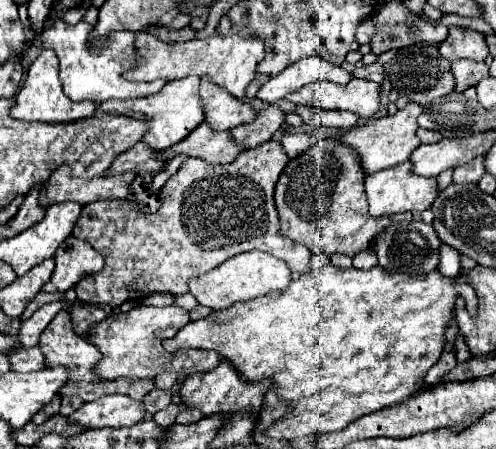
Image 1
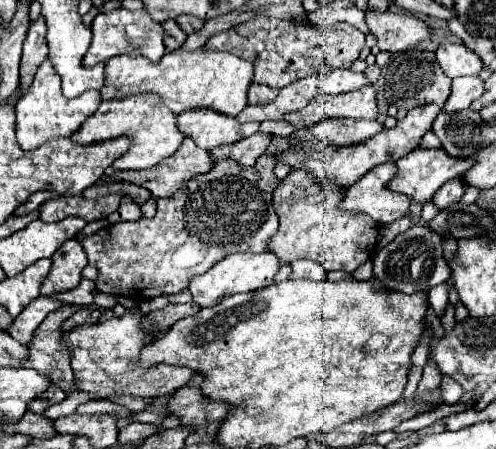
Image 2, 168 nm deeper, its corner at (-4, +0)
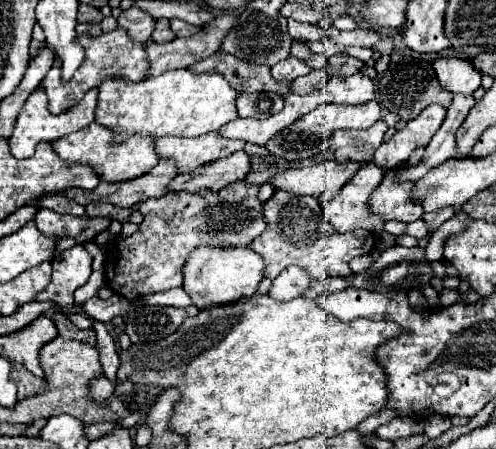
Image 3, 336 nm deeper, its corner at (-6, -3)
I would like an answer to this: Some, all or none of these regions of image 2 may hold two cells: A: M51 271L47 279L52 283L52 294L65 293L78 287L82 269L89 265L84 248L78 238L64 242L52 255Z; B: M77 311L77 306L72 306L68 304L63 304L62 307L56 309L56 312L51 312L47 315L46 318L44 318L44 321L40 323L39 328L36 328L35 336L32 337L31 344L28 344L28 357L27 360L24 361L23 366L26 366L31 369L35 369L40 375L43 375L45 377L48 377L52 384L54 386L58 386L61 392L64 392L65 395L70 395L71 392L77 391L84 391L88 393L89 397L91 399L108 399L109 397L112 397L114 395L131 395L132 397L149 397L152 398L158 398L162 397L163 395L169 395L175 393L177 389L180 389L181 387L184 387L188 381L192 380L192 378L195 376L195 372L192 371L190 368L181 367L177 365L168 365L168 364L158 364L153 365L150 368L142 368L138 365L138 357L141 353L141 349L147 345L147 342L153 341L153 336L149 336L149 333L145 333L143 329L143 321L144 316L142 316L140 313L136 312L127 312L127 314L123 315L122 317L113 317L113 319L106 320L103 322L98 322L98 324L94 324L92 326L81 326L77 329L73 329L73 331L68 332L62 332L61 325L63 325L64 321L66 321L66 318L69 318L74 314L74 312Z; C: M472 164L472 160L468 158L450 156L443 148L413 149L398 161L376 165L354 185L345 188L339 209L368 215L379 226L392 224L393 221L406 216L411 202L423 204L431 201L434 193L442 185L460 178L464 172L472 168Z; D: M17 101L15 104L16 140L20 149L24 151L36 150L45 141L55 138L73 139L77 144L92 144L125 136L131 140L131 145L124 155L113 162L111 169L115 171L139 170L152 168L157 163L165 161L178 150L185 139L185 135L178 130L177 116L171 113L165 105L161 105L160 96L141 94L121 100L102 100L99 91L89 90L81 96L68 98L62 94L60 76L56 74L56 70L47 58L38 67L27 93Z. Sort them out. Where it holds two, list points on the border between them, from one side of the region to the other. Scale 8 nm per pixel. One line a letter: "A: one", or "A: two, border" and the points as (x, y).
A: one
B: two, border (62, 332), (60, 338), (70, 352), (69, 362), (73, 381), (77, 389)
C: two, border (395, 162), (396, 171), (386, 185), (393, 191), (404, 194), (411, 201)
D: two, border (103, 100), (87, 119), (69, 138)

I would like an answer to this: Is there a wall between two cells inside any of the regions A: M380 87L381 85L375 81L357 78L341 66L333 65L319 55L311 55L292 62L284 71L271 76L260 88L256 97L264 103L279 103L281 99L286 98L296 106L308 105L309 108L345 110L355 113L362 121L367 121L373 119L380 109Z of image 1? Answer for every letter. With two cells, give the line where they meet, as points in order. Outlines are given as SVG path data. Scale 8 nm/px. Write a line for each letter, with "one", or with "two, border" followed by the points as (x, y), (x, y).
A: two, border (353, 77), (344, 84), (330, 80), (313, 80), (285, 97)

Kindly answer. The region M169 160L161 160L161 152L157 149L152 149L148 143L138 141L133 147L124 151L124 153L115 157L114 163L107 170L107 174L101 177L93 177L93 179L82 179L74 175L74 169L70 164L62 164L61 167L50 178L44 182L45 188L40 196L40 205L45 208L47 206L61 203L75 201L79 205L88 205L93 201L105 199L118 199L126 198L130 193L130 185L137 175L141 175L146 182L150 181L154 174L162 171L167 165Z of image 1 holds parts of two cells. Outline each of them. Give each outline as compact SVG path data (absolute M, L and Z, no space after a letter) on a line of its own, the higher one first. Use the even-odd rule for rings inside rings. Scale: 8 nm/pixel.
M138 141L133 147L115 157L114 163L107 170L107 174L119 174L125 171L137 172L146 182L150 181L154 174L162 171L169 160L161 160L161 152L152 149L148 143Z
M62 164L44 182L40 205L47 208L55 203L75 201L84 206L98 200L126 198L137 175L137 172L125 171L85 180L74 175L72 165Z

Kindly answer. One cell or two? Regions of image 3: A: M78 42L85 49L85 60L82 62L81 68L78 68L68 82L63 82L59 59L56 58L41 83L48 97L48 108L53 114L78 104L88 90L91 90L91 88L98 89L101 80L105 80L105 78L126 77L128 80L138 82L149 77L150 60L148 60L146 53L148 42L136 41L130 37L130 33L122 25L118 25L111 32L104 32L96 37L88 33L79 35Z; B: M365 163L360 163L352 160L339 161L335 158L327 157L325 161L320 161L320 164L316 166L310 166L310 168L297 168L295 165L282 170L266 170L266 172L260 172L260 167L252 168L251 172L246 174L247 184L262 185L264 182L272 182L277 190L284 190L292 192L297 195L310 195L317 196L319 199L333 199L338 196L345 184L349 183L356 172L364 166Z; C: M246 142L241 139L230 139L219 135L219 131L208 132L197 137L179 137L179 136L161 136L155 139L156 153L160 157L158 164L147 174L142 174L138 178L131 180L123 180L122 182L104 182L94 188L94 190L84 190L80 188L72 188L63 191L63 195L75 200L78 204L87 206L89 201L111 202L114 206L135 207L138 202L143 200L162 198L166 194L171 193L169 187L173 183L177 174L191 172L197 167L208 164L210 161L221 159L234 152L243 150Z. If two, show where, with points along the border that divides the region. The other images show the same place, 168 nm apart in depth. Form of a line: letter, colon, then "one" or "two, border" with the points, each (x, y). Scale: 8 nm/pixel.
A: one
B: one
C: two, border (160, 159), (172, 158), (177, 163), (176, 170), (179, 173)

